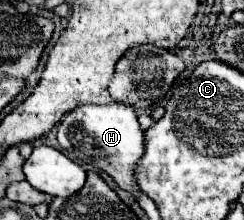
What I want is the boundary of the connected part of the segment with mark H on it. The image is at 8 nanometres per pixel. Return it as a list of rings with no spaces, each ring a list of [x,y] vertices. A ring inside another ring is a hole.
[[[109,103],[77,107],[69,111],[59,123],[57,139],[69,159],[105,171],[133,199],[141,195],[141,189],[135,179],[135,167],[145,151],[145,131],[139,127],[135,109],[131,105]]]

